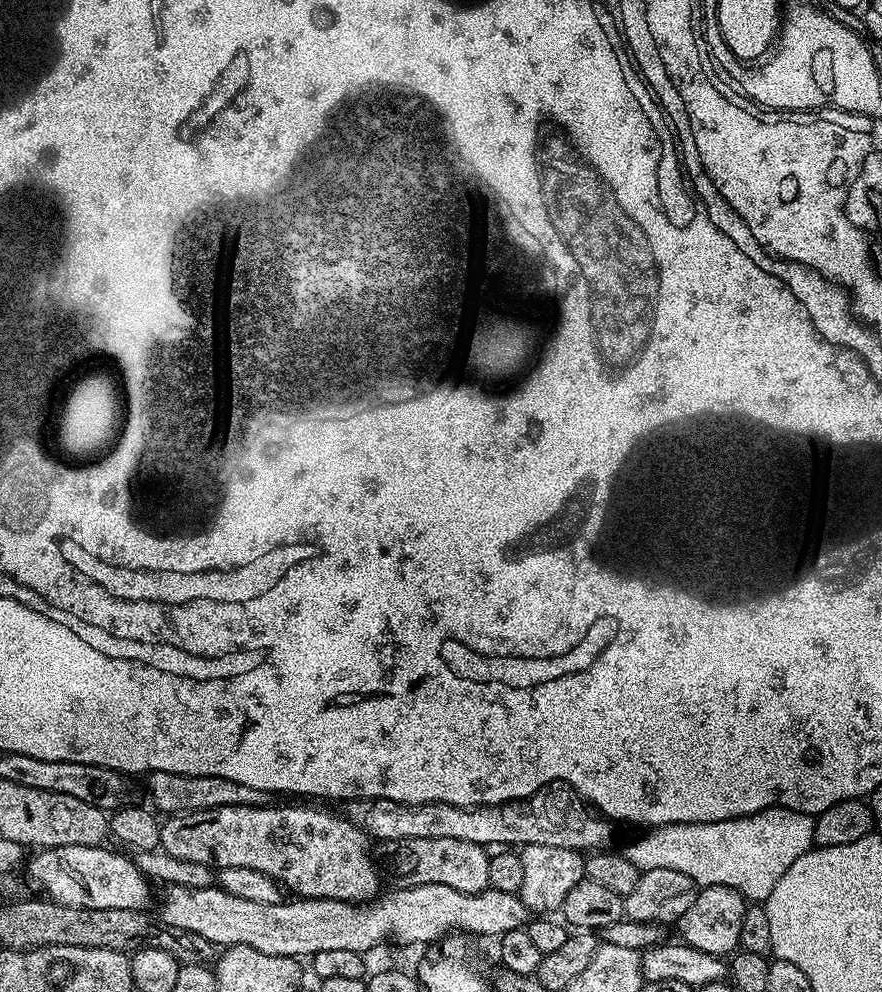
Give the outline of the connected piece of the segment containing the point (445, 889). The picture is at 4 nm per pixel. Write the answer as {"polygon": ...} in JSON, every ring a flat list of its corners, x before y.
{"polygon":[[168,884,165,892,158,896,158,904,160,900,160,916,159,919,167,924,170,928,181,928,182,930,190,930,190,934,202,934,202,938,206,938,210,943,217,946,231,946,233,944,241,944,242,946,254,946,254,950,262,950,262,954,278,954,279,956,295,956,297,958,310,958,314,954,318,954,318,950,354,950,361,954,368,954,371,948,376,948,379,944,384,944,387,940,397,940,400,944,432,944,453,935,467,934,469,937,475,936,492,936,498,938,502,934,506,934,515,928,522,928,527,925,530,919,528,907,520,901,519,895,515,892,503,892,502,890,494,890,488,888,485,892,478,894,462,894,462,890,454,890,451,886,438,886,431,884,430,886,414,886,413,888,397,887,397,892,385,891,383,894,377,895,375,900,367,902,349,902,347,900,305,900,303,898,288,898,279,904,267,904,266,902,250,902,247,898,234,898,234,894,226,894,226,890,222,890,219,886,210,888,191,888,190,886,178,886,177,884]]}

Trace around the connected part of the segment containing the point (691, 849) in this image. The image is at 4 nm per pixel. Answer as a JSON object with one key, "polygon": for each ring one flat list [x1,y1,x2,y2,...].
{"polygon":[[767,808,742,818,722,822,667,824,645,831,629,842,622,855,642,872,678,870,700,888,730,886,749,902,767,900,778,878,814,846,816,817,789,808]]}

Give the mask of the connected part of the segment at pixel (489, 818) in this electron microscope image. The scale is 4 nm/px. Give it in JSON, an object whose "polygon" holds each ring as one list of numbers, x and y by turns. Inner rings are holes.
{"polygon":[[561,780,542,786,527,800,511,800,509,804,498,804,482,808,459,808,449,804,402,804,384,798,373,800,350,800,343,805,343,815,354,826,358,826,369,838,376,842,405,840,406,838,458,838,462,842,474,842,485,846,558,846,577,850,604,850,612,840,613,821,603,817,588,801]]}

